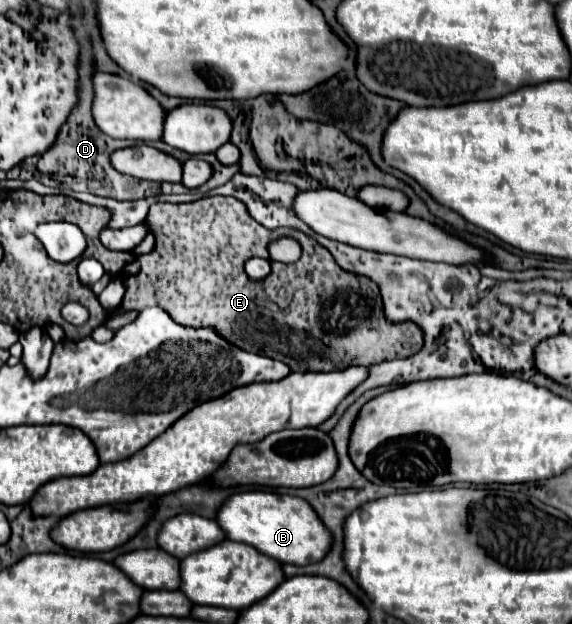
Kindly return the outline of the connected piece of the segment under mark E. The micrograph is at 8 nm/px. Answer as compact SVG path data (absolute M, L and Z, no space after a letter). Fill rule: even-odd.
M204 197L194 203L154 203L148 213L148 225L156 235L156 247L148 255L138 255L134 263L122 269L126 293L124 309L140 311L148 305L160 305L176 323L206 327L212 325L230 343L266 355L290 365L292 371L334 371L334 367L376 365L390 359L402 359L418 353L424 345L422 329L410 321L388 321L384 317L380 289L366 275L342 271L330 251L318 245L308 235L294 229L266 229L256 223L246 205L234 197ZM292 237L302 247L302 257L296 263L272 261L272 273L266 279L250 281L244 273L244 261L254 255L268 255L270 241ZM366 295L370 295L370 311L366 311ZM334 311L338 311L338 327L334 327ZM334 335L338 335L338 355L334 355Z

